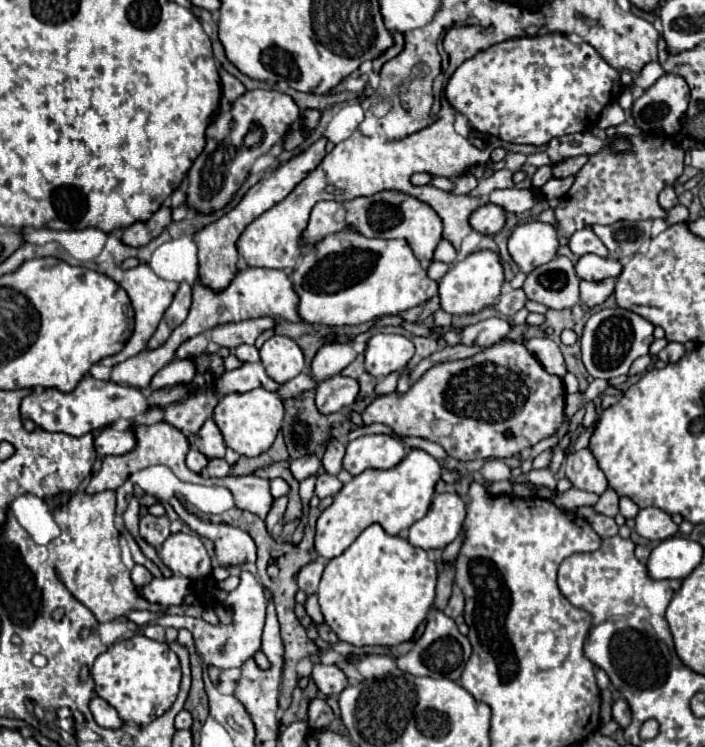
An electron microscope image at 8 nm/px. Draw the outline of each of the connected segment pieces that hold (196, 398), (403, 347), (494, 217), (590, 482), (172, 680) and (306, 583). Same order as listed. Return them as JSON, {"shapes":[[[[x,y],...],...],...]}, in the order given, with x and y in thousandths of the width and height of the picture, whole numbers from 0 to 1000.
{"shapes":[[[[304,525],[272,527],[267,535],[233,546],[233,562],[270,584],[278,581],[295,560],[301,560],[306,541],[309,530]]],[[[533,447],[519,463],[519,495],[530,506],[545,506],[553,498],[576,493],[587,477],[587,461],[570,447]]],[[[695,270],[675,278],[675,284],[670,284],[670,289],[667,289],[670,305],[689,316],[706,313],[715,305],[715,295],[718,295],[718,284],[709,276],[695,273]]],[[[834,600],[806,608],[803,640],[811,645],[814,653],[828,656],[828,659],[843,659],[848,664],[862,653],[860,637],[848,627],[848,621],[845,621],[845,616]]],[[[193,849],[182,857],[165,859],[139,878],[130,892],[130,908],[136,913],[136,932],[165,948],[179,969],[210,972],[250,940],[255,924],[255,886],[235,859],[221,859]]],[[[440,752],[423,768],[423,787],[434,795],[448,795],[457,766],[460,766],[460,752]]]]}

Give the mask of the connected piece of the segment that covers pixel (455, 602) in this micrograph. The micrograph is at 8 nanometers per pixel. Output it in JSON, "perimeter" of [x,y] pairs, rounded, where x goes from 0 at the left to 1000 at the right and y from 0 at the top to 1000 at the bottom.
{"perimeter":[[[644,782],[644,784],[641,784],[638,806],[635,806],[635,811],[633,811],[630,822],[633,822],[633,825],[638,825],[638,827],[647,827],[647,825],[652,825],[655,819],[658,819],[658,795],[655,795],[655,793],[652,793],[652,787]]]}

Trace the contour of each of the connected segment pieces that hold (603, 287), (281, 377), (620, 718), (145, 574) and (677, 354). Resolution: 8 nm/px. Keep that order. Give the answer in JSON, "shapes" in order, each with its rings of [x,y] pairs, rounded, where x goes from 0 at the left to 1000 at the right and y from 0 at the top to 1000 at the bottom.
{"shapes":[[[[868,372],[854,375],[854,378],[831,378],[831,375],[826,375],[823,378],[823,402],[831,410],[843,412],[843,410],[854,407],[871,391],[871,380],[874,380],[874,375],[868,375]]],[[[406,450],[380,452],[369,466],[369,482],[380,503],[394,514],[414,509],[431,495],[428,466]]],[[[879,934],[879,937],[874,937],[874,940],[868,942],[868,959],[871,959],[871,964],[879,969],[882,977],[894,969],[894,948],[891,948],[891,942],[888,942],[885,934]]],[[[193,755],[190,763],[187,763],[187,776],[190,776],[193,784],[207,784],[207,782],[216,779],[216,768],[204,758],[196,758]]],[[[950,458],[950,461],[933,474],[933,479],[936,479],[939,485],[962,485],[967,477],[970,477],[970,463],[962,461],[962,458]]]]}

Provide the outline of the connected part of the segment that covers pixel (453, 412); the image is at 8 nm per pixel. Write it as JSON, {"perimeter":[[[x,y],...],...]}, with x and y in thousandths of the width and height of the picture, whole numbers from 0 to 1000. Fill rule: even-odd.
{"perimeter":[[[709,455],[701,463],[647,485],[630,485],[613,490],[582,525],[573,530],[550,527],[536,530],[513,554],[516,570],[539,565],[556,573],[562,584],[590,584],[624,594],[635,610],[647,616],[692,616],[692,613],[723,613],[738,610],[738,605],[755,600],[772,586],[791,578],[800,565],[800,514],[791,503],[777,501],[769,487],[743,466],[740,458]],[[715,576],[726,576],[729,586],[715,586]]]}

